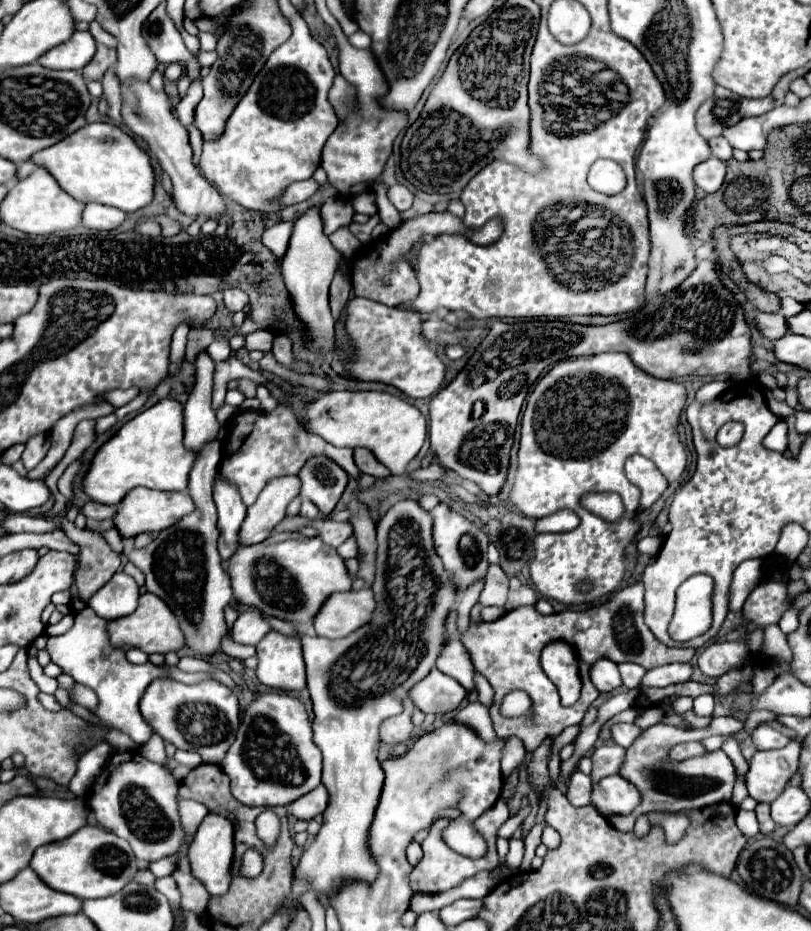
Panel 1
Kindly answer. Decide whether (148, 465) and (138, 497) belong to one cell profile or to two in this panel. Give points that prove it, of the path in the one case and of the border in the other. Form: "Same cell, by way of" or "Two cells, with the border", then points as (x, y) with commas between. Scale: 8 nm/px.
Two cells, with the border (118, 505), (119, 502), (121, 502), (121, 500), (133, 488), (138, 487), (145, 487), (160, 491), (187, 492)

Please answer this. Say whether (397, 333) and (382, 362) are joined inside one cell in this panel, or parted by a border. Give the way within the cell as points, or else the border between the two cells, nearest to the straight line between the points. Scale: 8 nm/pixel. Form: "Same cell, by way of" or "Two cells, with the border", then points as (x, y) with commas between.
Same cell, by way of (392, 348)

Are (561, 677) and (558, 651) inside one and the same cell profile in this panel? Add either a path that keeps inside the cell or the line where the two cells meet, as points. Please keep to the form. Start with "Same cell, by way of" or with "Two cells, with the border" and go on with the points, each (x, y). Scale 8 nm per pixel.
Same cell, by way of (556, 667)

